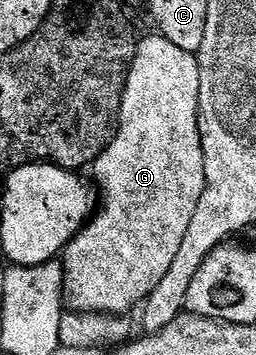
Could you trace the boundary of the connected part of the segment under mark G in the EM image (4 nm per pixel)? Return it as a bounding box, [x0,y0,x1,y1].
[63,34,205,314]

